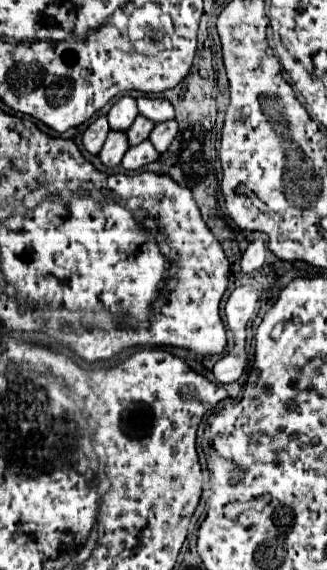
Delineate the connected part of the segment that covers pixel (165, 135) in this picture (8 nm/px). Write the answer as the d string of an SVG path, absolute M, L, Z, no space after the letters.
M171 119L171 121L163 121L163 123L157 123L151 131L151 143L155 145L155 149L159 153L163 153L163 149L167 149L171 145L171 141L175 139L177 135L177 121Z

